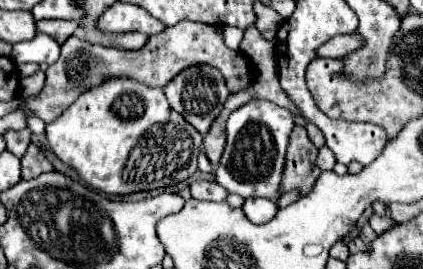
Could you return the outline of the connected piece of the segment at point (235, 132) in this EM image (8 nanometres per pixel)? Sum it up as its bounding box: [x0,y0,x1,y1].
[215,101,295,203]

